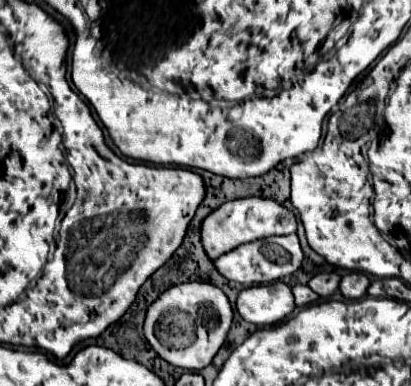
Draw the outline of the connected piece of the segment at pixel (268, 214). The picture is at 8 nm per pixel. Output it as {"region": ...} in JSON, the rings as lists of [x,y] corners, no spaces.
{"region":[[[245,197],[245,199],[235,199],[217,207],[201,225],[201,241],[207,255],[211,259],[217,259],[243,243],[251,243],[271,235],[291,235],[295,233],[295,229],[297,229],[297,219],[293,211],[289,211],[287,207],[279,205],[273,199]]]}

